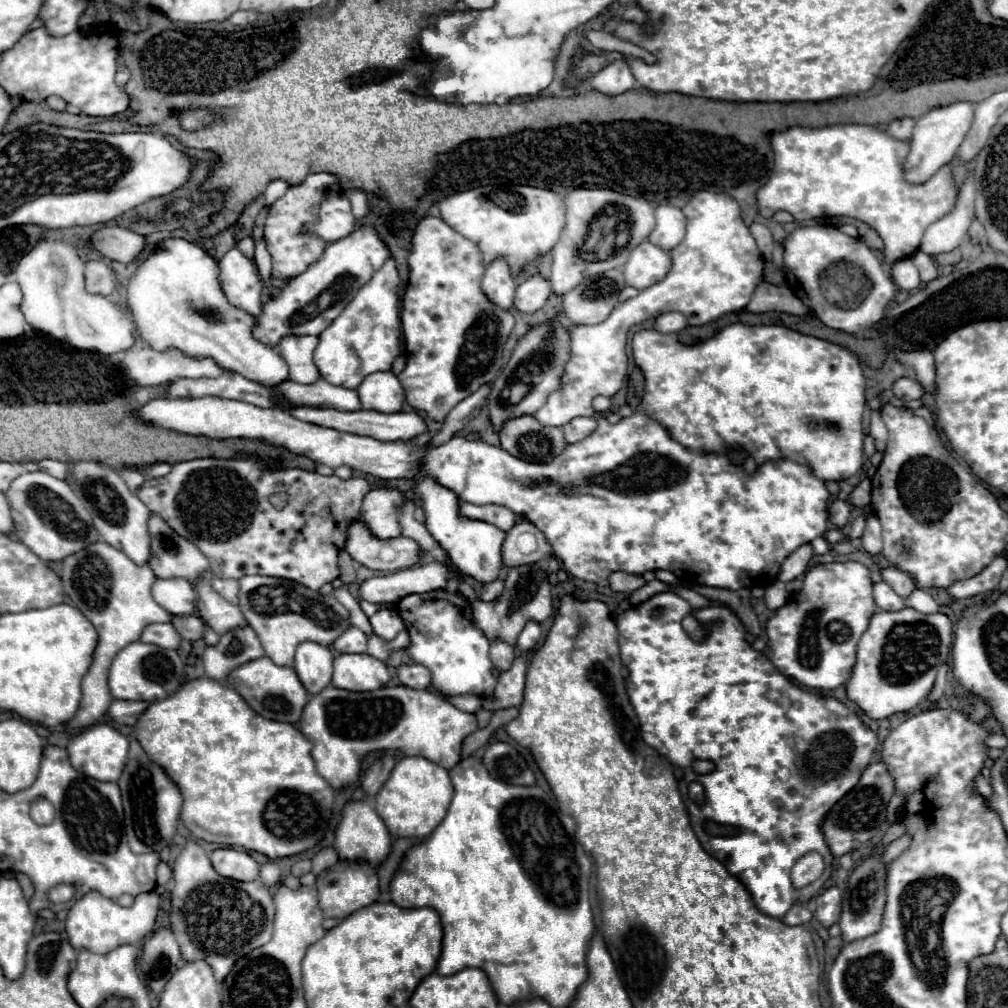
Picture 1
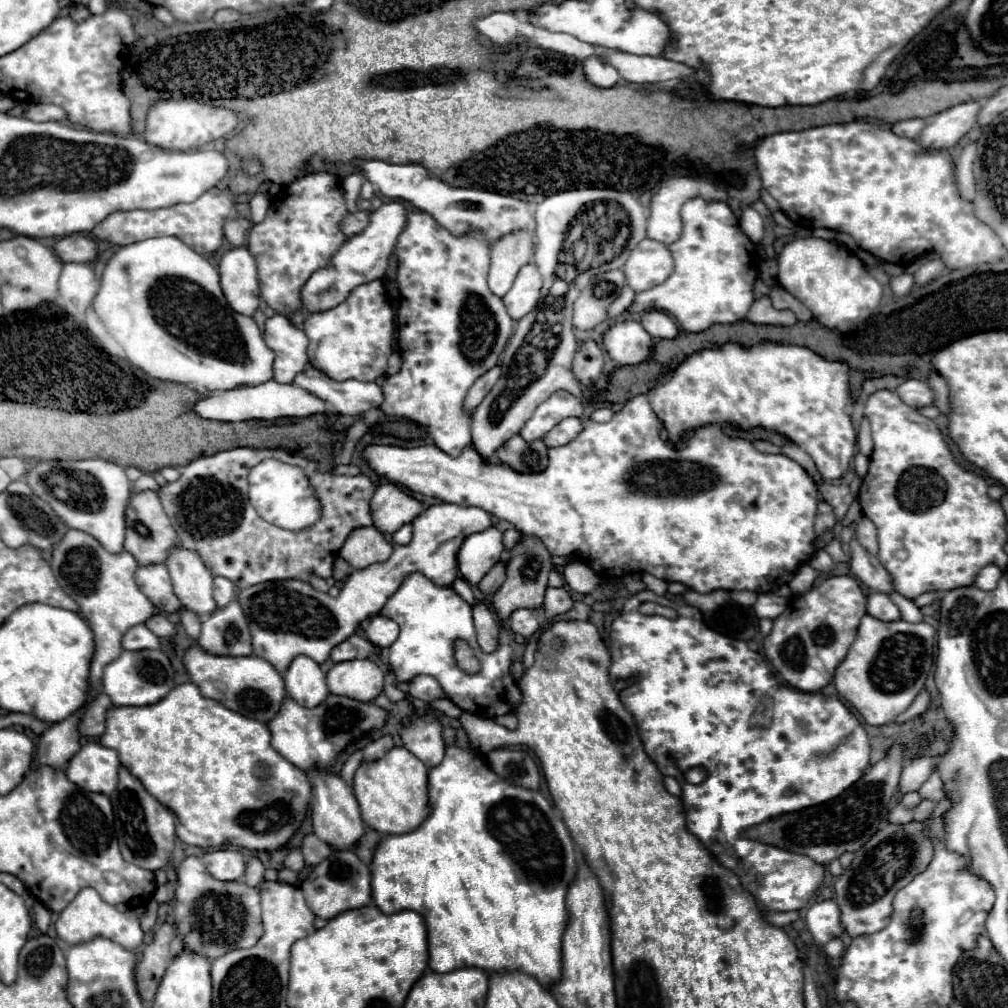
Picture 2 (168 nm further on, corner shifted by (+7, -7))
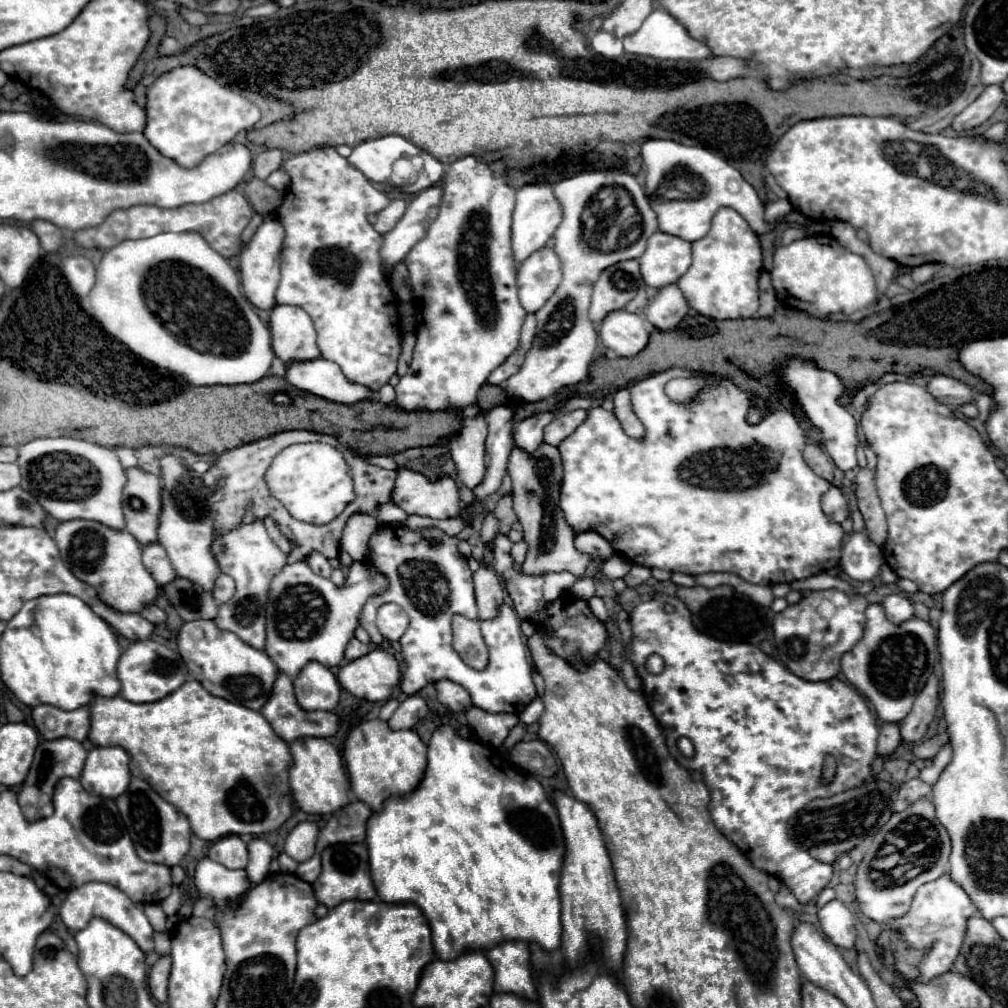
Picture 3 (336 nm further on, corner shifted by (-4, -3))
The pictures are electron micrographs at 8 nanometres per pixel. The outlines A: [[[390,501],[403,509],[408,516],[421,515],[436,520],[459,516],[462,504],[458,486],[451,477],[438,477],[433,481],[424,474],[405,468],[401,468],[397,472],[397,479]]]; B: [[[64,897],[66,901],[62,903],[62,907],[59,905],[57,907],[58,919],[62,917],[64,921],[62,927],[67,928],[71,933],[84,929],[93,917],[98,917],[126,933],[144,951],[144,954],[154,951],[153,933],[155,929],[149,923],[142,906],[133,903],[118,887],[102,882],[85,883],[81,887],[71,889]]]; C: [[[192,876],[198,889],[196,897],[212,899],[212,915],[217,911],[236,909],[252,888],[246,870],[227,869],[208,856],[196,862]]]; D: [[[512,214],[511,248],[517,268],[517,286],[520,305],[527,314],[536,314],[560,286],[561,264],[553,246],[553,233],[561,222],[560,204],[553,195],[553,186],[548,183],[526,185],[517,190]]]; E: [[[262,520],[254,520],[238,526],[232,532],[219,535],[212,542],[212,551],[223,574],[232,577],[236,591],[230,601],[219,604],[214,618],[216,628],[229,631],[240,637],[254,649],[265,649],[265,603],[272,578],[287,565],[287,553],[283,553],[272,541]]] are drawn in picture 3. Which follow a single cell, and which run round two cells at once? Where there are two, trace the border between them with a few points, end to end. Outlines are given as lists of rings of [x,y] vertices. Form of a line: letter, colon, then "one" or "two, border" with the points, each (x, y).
A: one
B: one
C: one
D: two, border (550, 245), (538, 248), (518, 268)
E: one

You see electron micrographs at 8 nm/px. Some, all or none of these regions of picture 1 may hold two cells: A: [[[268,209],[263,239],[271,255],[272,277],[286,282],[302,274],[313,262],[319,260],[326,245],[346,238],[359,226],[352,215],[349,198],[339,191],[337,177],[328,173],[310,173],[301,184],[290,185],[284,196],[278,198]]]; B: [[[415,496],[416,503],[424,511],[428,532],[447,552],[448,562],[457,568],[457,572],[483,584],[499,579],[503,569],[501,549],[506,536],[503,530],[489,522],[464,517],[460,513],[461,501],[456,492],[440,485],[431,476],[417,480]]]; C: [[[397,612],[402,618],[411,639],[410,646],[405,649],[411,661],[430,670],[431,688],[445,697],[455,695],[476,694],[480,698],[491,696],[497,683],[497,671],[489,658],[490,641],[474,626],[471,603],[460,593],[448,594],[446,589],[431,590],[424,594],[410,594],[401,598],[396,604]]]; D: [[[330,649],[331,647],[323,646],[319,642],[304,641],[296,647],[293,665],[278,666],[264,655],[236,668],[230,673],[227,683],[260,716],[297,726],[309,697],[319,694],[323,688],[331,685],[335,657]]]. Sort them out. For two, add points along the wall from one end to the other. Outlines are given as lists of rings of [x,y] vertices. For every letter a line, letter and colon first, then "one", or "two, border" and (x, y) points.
A: two, border (339, 192), (327, 194), (320, 202), (316, 219), (301, 229), (319, 237), (326, 244)
B: one
C: one
D: two, border (293, 665), (292, 668), (295, 671), (296, 677), (310, 695)

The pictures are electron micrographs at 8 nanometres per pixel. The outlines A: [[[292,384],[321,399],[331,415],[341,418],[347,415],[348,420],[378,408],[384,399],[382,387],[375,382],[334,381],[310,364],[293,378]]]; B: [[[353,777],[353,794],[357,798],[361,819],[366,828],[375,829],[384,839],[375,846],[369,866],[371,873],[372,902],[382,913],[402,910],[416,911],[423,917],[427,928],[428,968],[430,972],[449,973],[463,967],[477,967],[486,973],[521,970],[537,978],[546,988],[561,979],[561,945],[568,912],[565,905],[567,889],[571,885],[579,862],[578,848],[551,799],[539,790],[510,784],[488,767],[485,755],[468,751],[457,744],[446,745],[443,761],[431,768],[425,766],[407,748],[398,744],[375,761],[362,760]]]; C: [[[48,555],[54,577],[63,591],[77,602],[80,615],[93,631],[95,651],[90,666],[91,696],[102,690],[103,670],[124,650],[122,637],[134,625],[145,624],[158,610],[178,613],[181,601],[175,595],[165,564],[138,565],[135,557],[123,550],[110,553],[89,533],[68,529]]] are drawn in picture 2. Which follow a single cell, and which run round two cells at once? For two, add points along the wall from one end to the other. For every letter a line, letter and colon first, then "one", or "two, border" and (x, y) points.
A: one
B: two, border (428, 768), (425, 788), (429, 813), (411, 830), (389, 833), (384, 836)
C: two, border (140, 566), (135, 571), (136, 584), (157, 610)

